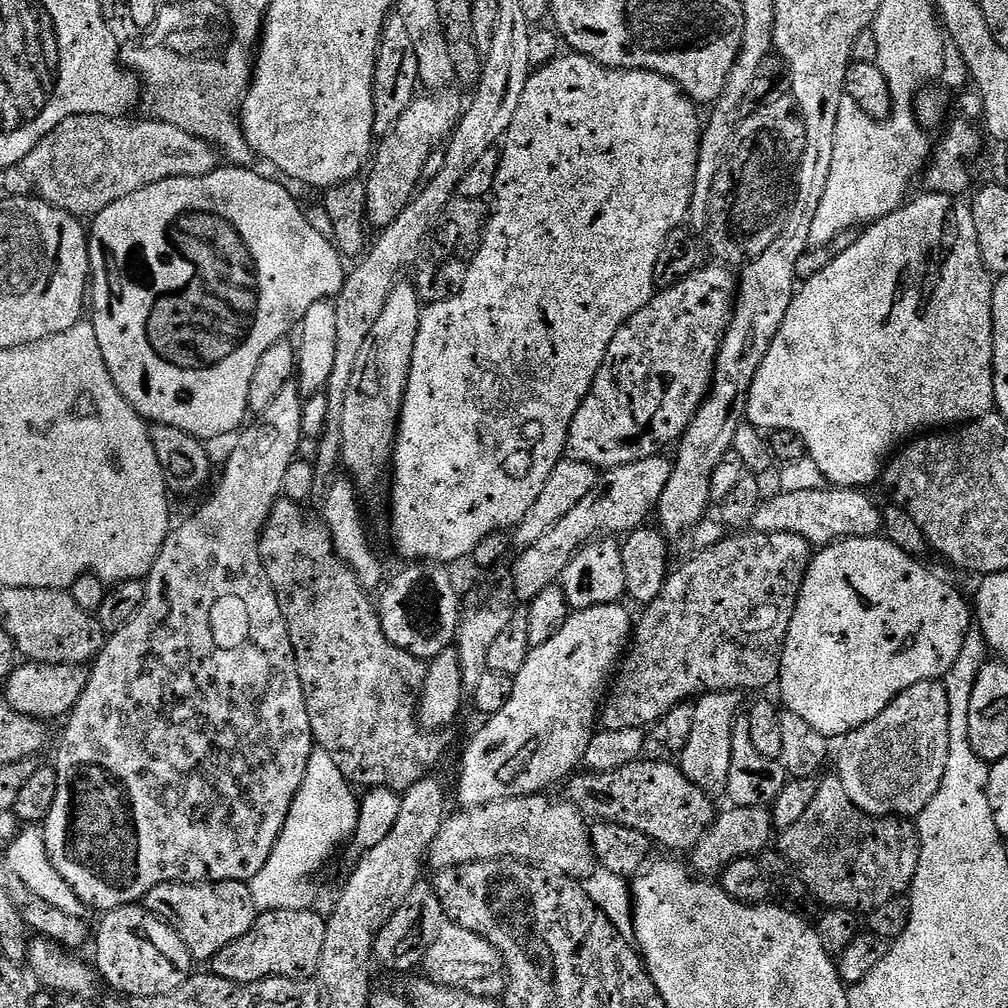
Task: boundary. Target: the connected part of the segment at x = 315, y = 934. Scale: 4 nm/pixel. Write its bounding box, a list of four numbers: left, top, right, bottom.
[210,909,326,984]

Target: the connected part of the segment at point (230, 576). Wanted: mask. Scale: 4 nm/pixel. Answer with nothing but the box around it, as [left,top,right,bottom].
[42,382,314,914]

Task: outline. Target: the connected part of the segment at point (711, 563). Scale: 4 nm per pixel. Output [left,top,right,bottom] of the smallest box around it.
[598,530,814,729]

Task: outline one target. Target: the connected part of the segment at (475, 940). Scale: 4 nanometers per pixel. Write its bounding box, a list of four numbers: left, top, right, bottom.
[423,923,506,998]

